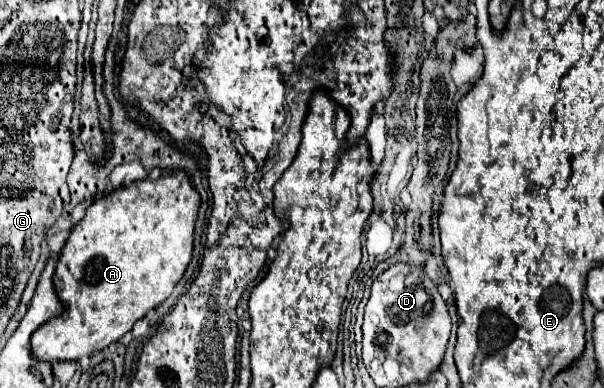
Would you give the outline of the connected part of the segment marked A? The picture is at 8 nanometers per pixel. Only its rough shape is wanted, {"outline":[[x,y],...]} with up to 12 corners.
{"outline":[[185,170],[95,198],[61,250],[35,358],[79,360],[193,256]]}

